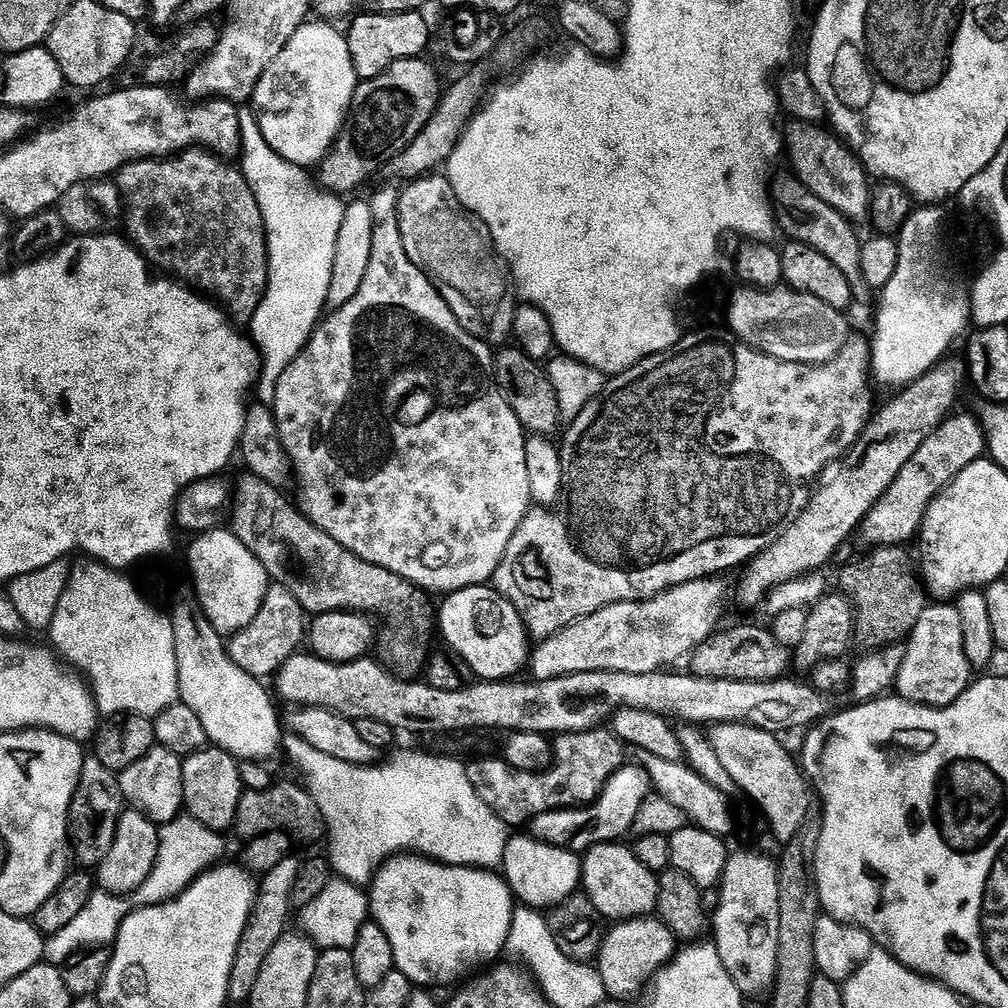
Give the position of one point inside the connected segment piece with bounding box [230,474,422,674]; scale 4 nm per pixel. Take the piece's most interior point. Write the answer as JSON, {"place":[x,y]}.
{"place":[323,576]}

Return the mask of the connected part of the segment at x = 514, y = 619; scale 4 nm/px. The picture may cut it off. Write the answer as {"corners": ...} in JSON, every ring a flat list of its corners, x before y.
{"corners":[[480,585,478,587,466,588,461,592,451,593,445,597,446,602,440,610,440,630,445,640,445,645,452,651,458,653,473,675,482,680,490,682,502,682,520,667,525,667,530,654,528,646,529,639,526,627,521,620,519,612,505,597,499,594,492,586]]}

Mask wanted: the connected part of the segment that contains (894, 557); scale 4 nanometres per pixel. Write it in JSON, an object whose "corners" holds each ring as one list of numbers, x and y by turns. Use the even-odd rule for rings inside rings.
{"corners":[[900,544,879,545,872,554,846,565,840,574,841,593,852,601,856,612,856,638,867,647,884,646,911,633,928,598,918,570]]}

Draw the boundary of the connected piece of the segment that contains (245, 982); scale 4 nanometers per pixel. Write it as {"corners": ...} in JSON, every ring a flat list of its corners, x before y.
{"corners":[[290,854,278,866,263,873,256,890,256,900,252,903,252,913,246,922,246,930,242,930,242,942,238,942,238,954,230,974,229,997,233,1001,247,1001,254,990,254,982,258,982,258,973,262,971,262,962,266,962,266,954,274,950,274,942,278,942,289,931,288,915,294,912,292,891,294,882,300,873,301,857]]}

